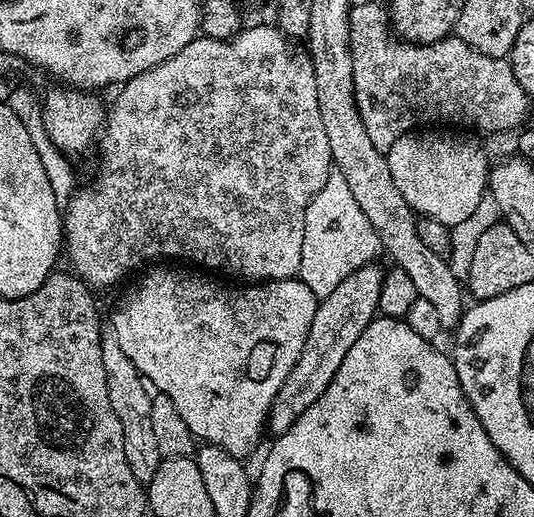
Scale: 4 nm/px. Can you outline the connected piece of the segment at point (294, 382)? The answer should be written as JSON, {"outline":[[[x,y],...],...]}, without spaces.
{"outline":[[[377,265],[361,267],[351,273],[351,277],[341,281],[335,287],[335,293],[318,302],[315,321],[311,321],[311,333],[307,335],[303,353],[299,361],[295,361],[295,369],[287,375],[287,381],[269,411],[267,427],[274,436],[287,433],[287,429],[291,429],[291,425],[295,425],[295,421],[299,421],[299,417],[303,417],[303,413],[307,413],[307,409],[323,397],[327,385],[331,385],[335,373],[339,373],[339,365],[343,365],[351,345],[359,341],[359,333],[363,333],[363,329],[367,329],[369,322],[378,314],[379,289],[384,276],[385,271]]]}

